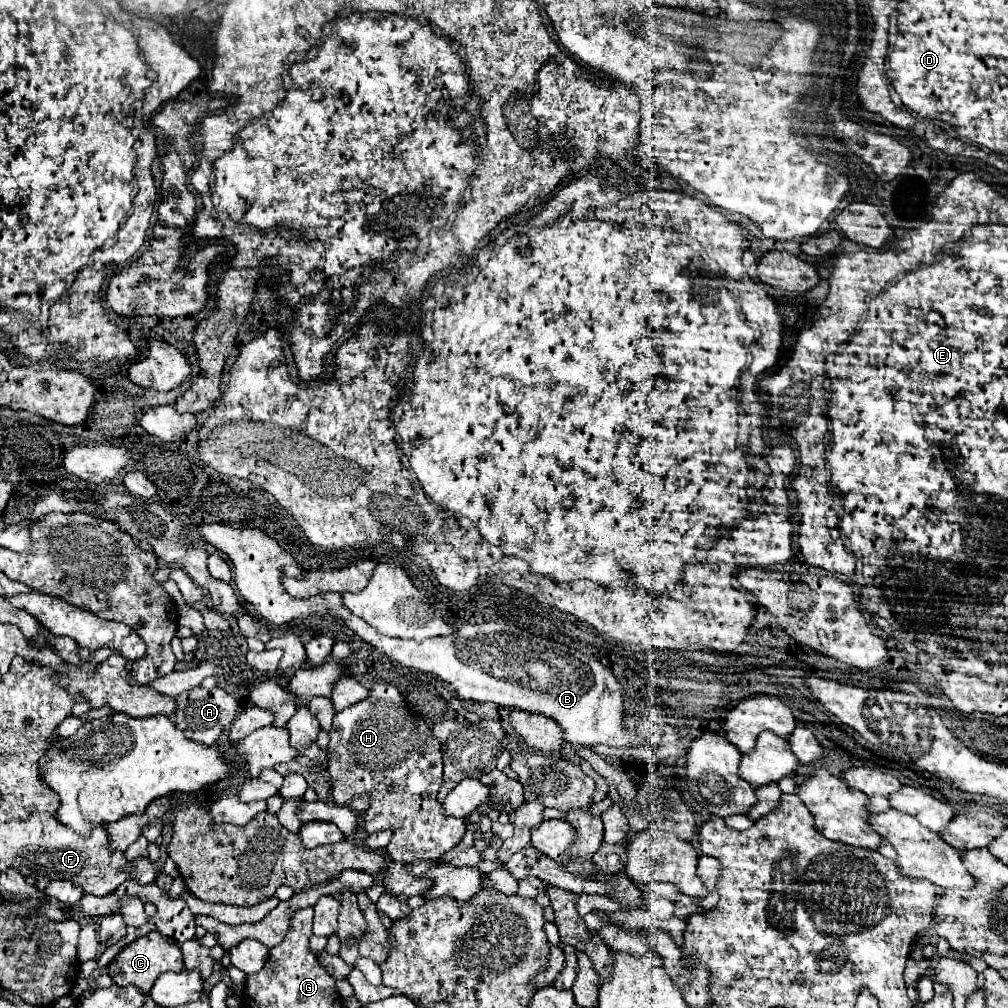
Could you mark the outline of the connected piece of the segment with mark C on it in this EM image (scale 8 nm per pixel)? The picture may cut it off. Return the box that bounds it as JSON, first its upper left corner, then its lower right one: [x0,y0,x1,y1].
[106,932,184,992]

